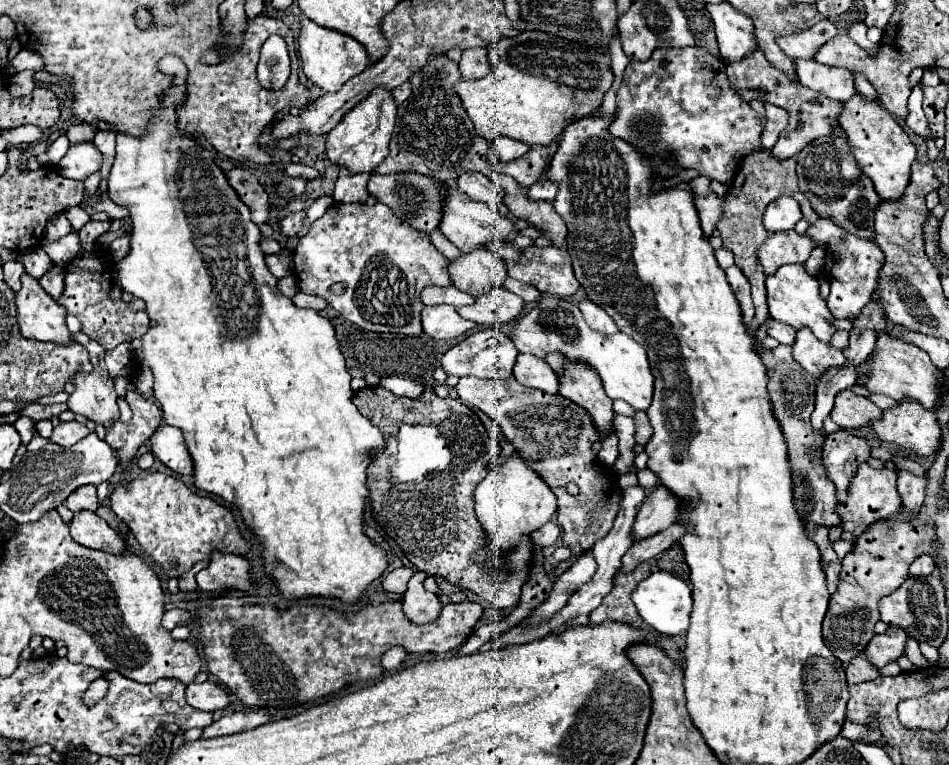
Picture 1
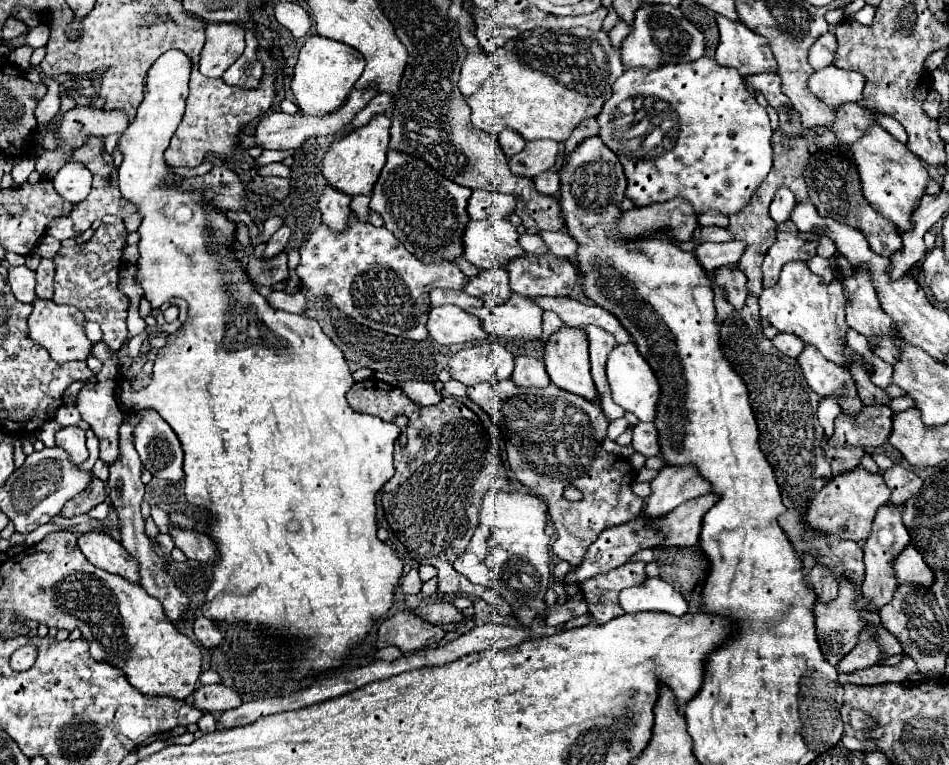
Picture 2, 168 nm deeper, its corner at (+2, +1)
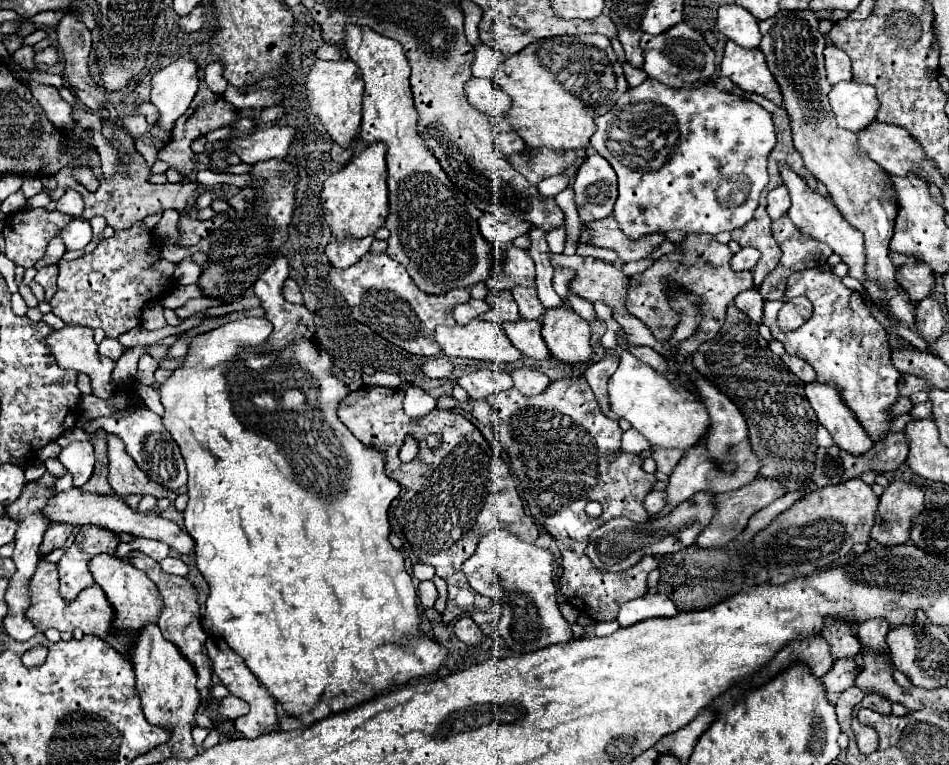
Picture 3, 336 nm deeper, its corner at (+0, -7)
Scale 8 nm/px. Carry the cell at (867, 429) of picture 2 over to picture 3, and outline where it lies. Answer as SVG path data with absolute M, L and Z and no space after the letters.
M903 414L897 416L891 422L891 432L887 434L885 440L875 442L875 446L863 454L863 456L851 456L847 452L841 452L841 460L843 460L843 482L859 478L865 472L893 472L897 470L905 460L907 460L907 436L905 436L905 426L913 420L911 414Z

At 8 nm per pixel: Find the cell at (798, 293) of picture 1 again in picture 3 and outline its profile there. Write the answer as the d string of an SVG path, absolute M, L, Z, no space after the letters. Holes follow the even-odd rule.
M831 268L801 270L789 276L787 290L781 300L765 302L763 322L789 354L807 360L815 368L821 384L831 382L839 390L841 400L847 408L851 408L857 422L861 422L863 430L873 442L887 436L893 420L889 410L901 396L897 392L897 370L889 364L887 332L865 306L859 292L849 290L841 278L831 272ZM795 296L807 296L811 300L813 316L801 328L785 334L777 326L777 312L787 298Z

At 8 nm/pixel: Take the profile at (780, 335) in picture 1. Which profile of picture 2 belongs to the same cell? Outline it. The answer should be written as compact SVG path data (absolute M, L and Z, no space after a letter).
M779 332L775 338L771 338L771 342L775 344L775 348L779 348L783 354L791 356L791 358L797 358L803 350L803 342L797 340L797 336L791 336L787 332Z

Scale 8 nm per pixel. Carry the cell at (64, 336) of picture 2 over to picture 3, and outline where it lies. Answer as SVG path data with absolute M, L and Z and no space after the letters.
M65 326L61 330L53 330L53 334L47 336L47 344L53 350L53 356L59 364L59 368L71 368L77 372L85 372L91 378L91 394L93 396L97 396L101 400L109 400L117 392L117 386L113 386L113 382L111 382L111 374L115 370L115 360L99 356L91 328Z

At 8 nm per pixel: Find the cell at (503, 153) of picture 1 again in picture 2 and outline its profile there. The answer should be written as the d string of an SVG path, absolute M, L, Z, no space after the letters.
M501 130L497 134L497 138L499 138L499 144L501 144L507 158L511 158L513 154L519 154L525 148L525 140L513 130Z

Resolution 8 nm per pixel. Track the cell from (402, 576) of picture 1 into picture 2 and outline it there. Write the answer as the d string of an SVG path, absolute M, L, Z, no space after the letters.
M409 570L401 582L399 582L399 588L403 594L417 594L421 590L421 580L417 576L417 570Z

